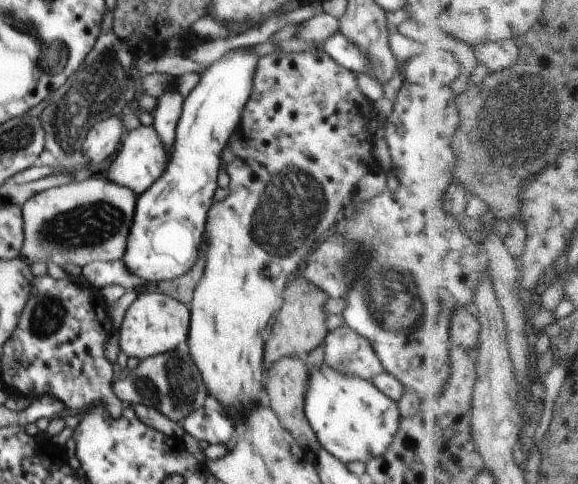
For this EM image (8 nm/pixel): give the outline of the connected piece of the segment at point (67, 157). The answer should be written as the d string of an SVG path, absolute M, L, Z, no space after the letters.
M114 27L102 32L88 53L88 60L72 73L62 87L51 93L48 106L39 116L45 129L45 146L37 164L78 167L88 163L82 153L82 146L91 127L110 116L121 116L122 109L136 98L137 81L130 68L135 67L137 59L123 41L126 43L117 35Z

